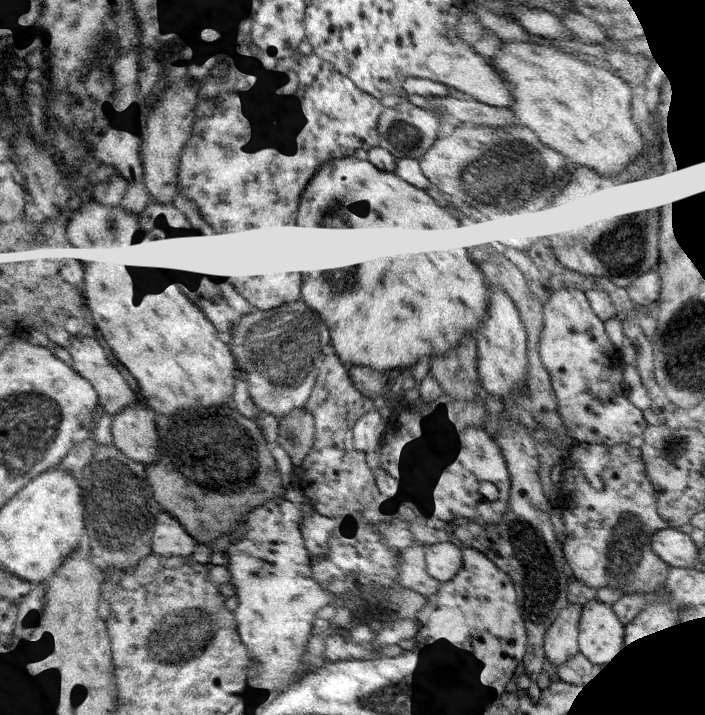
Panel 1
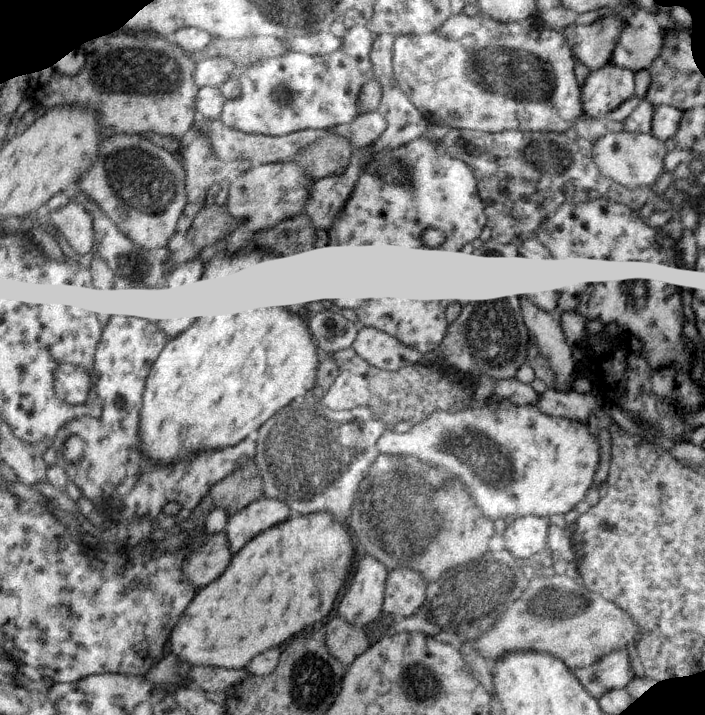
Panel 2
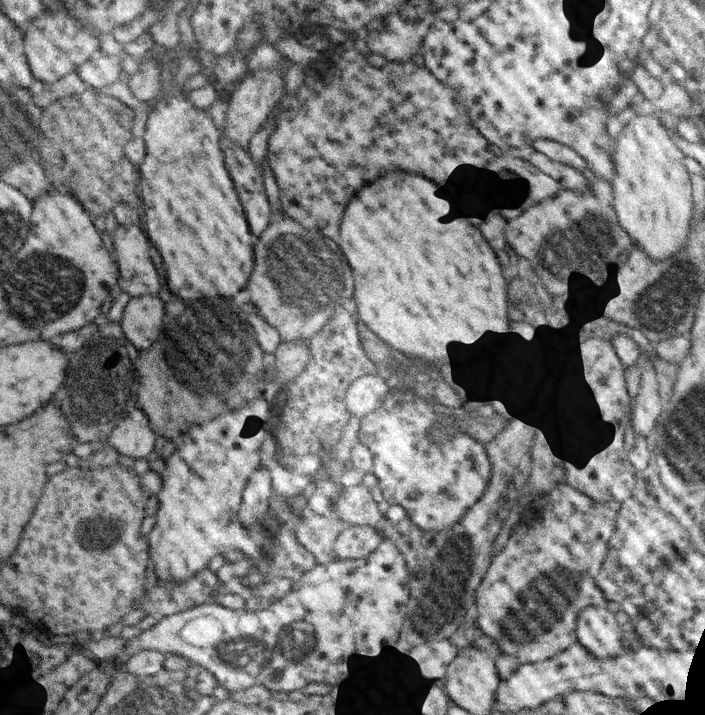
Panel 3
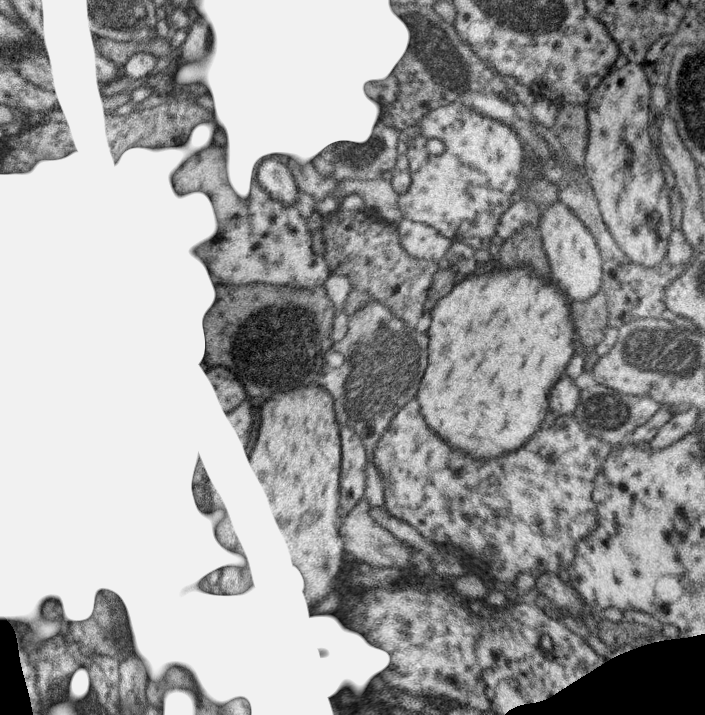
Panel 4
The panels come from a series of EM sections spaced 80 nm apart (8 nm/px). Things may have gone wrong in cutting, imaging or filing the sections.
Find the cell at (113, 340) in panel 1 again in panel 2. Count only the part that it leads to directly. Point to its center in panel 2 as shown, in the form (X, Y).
(281, 583)

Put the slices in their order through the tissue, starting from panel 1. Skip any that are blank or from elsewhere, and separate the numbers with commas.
1, 3, 4, 2

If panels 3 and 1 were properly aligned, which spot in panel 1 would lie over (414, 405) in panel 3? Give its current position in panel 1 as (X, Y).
(409, 413)

